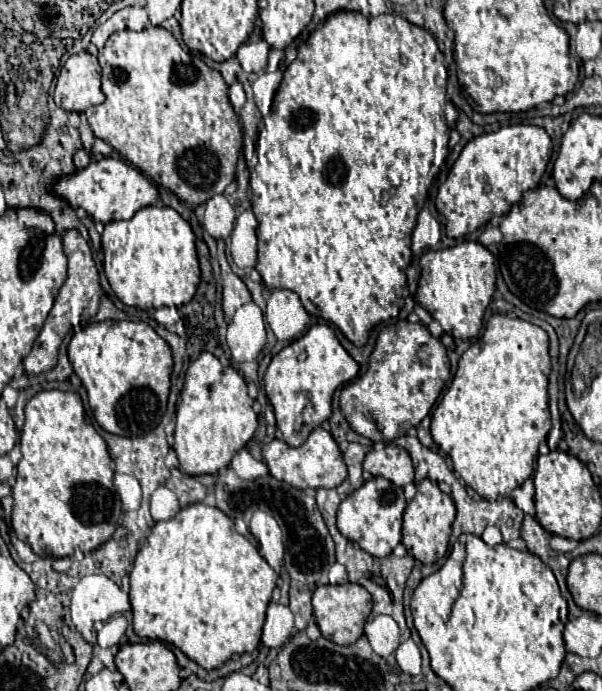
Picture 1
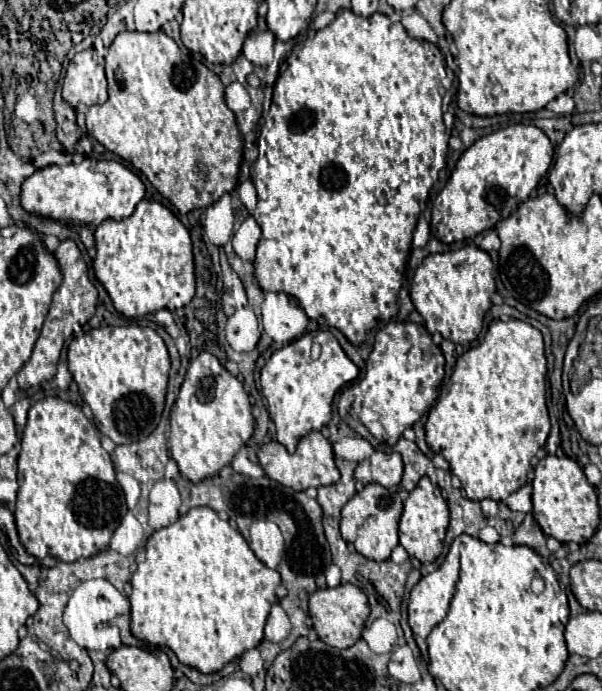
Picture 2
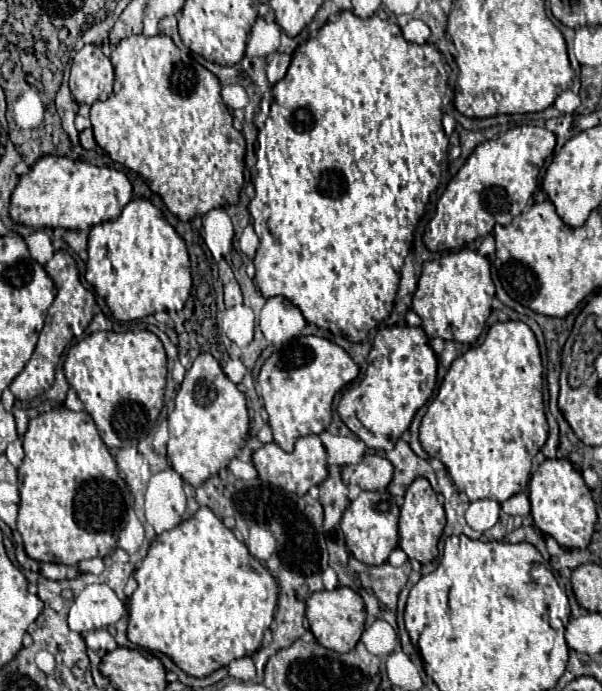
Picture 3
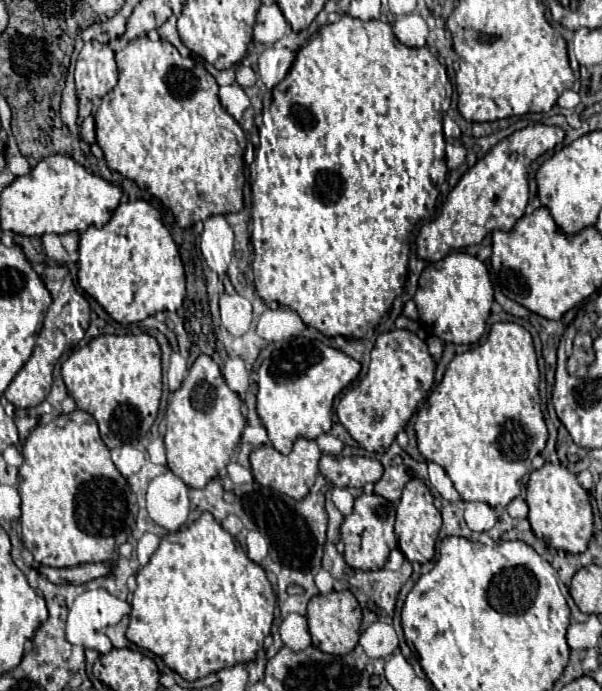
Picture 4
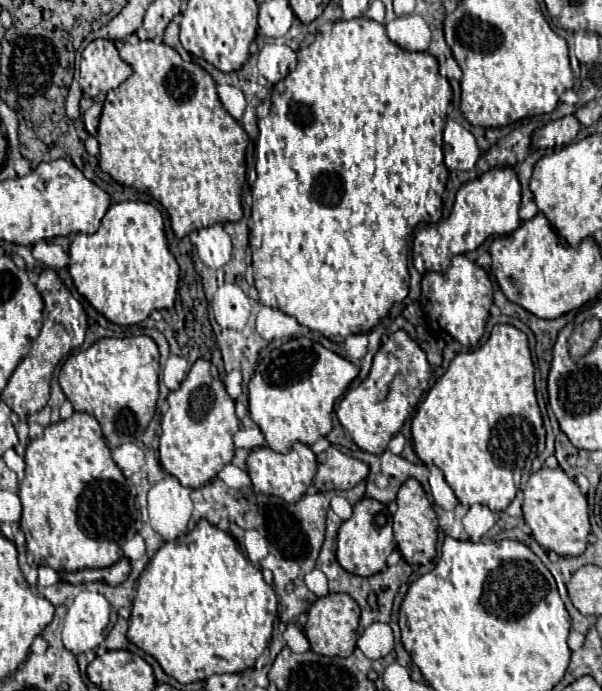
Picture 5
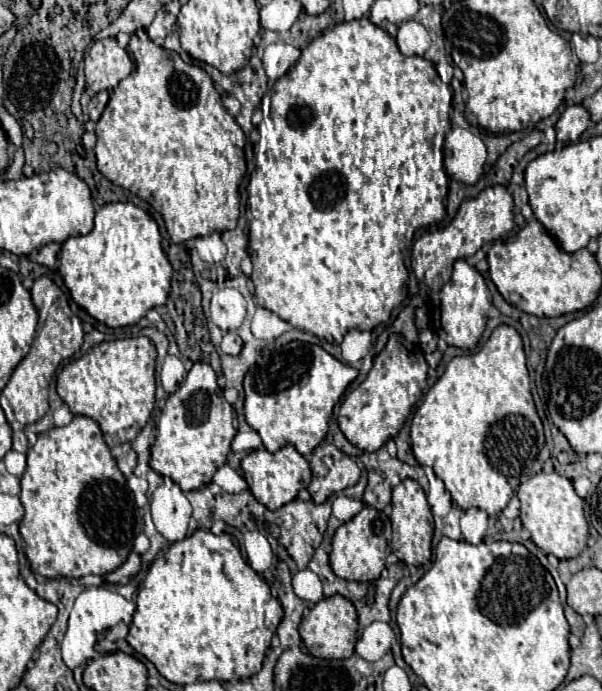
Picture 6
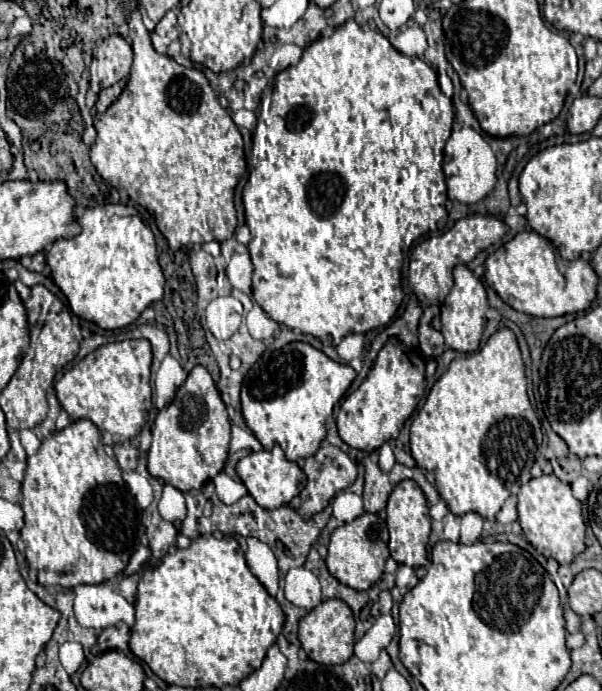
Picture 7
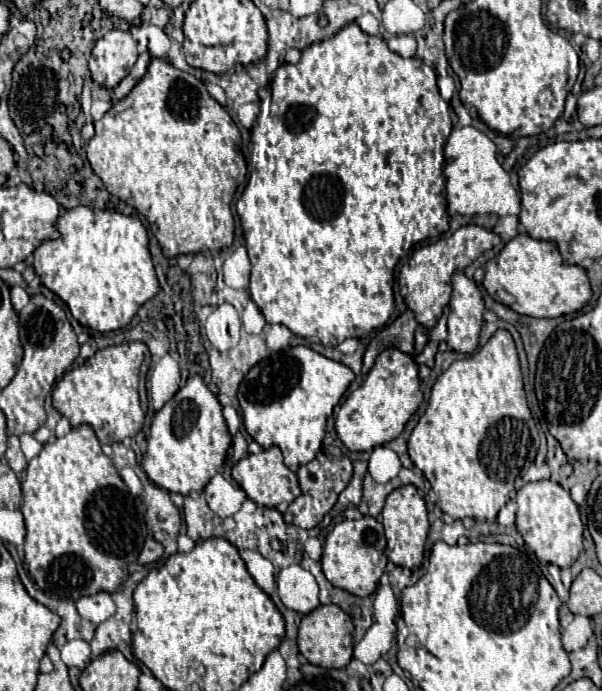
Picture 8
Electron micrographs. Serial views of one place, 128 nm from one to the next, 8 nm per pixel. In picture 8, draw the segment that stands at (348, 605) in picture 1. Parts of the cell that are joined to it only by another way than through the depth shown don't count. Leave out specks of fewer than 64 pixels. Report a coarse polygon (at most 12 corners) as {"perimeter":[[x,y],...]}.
{"perimeter":[[334,604],[300,622],[298,650],[314,666],[352,660],[354,624]]}

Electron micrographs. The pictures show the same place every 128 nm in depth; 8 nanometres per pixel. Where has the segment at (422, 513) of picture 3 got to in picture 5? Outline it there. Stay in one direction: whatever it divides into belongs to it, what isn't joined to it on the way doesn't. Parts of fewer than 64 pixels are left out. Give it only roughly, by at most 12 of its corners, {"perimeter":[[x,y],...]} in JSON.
{"perimeter":[[420,482],[396,496],[394,540],[408,564],[436,556],[438,518]]}

